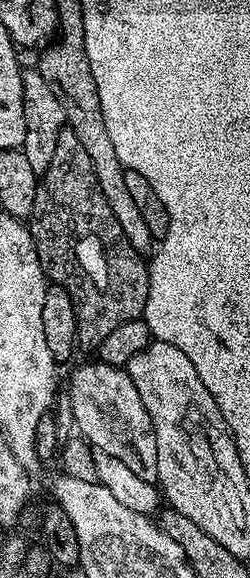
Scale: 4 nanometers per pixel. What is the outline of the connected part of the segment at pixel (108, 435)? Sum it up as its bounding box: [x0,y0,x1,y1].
[69,359,158,482]

